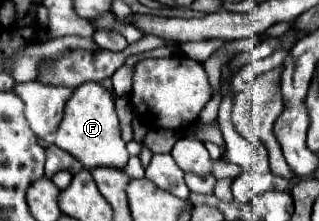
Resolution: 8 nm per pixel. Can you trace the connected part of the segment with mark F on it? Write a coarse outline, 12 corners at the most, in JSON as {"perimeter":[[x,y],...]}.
{"perimeter":[[85,83],[67,101],[55,145],[83,169],[125,169],[111,95]]}

